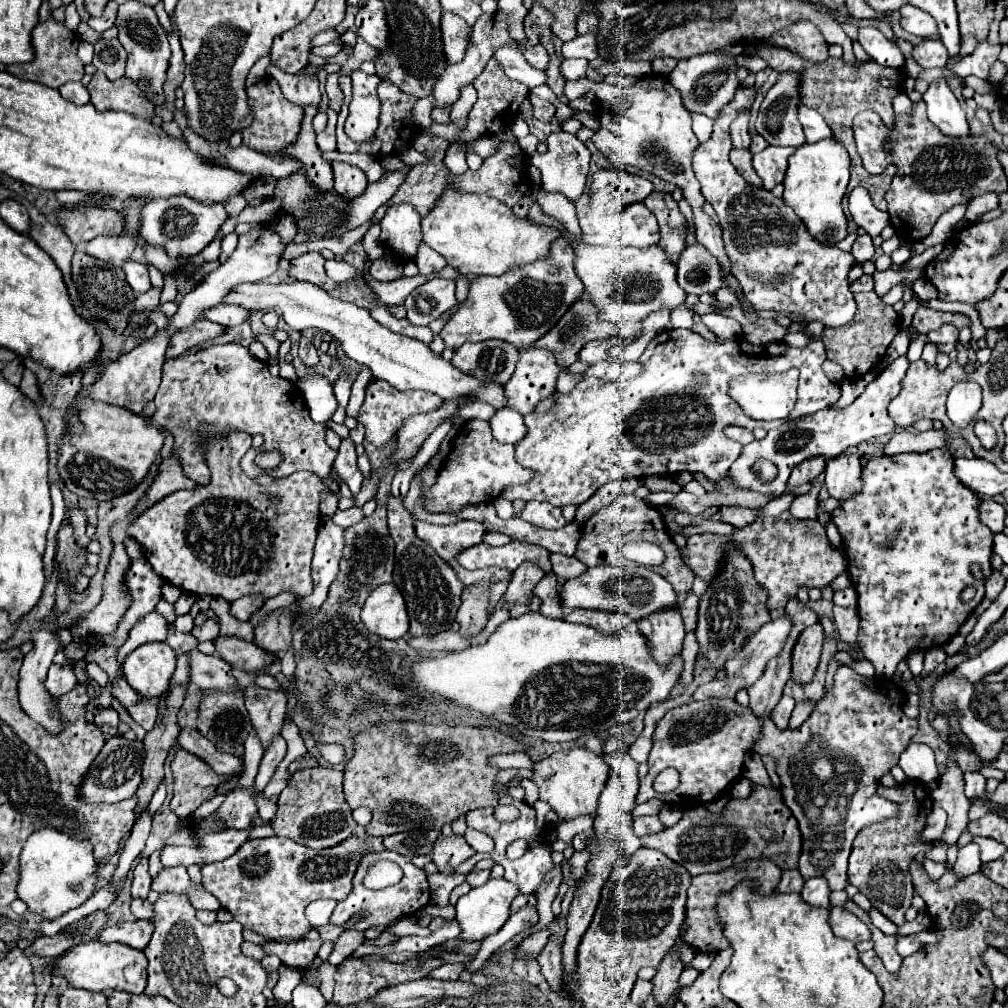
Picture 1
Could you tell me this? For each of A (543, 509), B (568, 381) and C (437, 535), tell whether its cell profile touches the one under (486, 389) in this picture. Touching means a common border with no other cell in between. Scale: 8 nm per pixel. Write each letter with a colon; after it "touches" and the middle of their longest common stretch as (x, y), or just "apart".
A: apart
B: apart
C: apart

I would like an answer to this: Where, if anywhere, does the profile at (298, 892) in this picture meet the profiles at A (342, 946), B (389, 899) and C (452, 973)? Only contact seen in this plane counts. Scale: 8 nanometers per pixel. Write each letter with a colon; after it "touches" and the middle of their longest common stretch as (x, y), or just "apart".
A: apart
B: touches (353, 876)
C: apart

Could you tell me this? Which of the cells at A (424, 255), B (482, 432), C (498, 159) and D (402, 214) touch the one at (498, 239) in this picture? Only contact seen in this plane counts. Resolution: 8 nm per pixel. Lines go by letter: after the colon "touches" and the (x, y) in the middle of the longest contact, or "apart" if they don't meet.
A: touches (436, 251)
B: apart
C: touches (478, 193)
D: touches (421, 229)

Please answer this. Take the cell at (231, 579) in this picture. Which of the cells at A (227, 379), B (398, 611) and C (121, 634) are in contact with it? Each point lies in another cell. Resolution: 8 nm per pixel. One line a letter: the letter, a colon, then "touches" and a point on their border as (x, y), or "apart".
A: touches (217, 434)
B: apart
C: touches (153, 568)

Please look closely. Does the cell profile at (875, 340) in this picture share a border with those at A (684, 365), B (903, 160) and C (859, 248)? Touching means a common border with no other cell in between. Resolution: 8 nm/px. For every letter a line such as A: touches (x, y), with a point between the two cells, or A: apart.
A: touches (824, 348)
B: apart
C: apart

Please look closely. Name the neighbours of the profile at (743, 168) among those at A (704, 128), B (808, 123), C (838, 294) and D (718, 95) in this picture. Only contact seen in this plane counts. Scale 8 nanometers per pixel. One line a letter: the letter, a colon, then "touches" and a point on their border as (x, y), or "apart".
A: apart
B: apart
C: touches (740, 174)
D: apart

